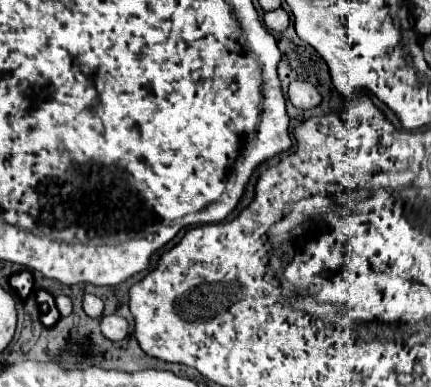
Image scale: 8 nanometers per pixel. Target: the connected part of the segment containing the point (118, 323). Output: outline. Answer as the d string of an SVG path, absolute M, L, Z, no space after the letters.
M107 315L101 317L101 333L111 339L111 341L121 341L127 337L129 331L129 323L125 317L121 315Z

